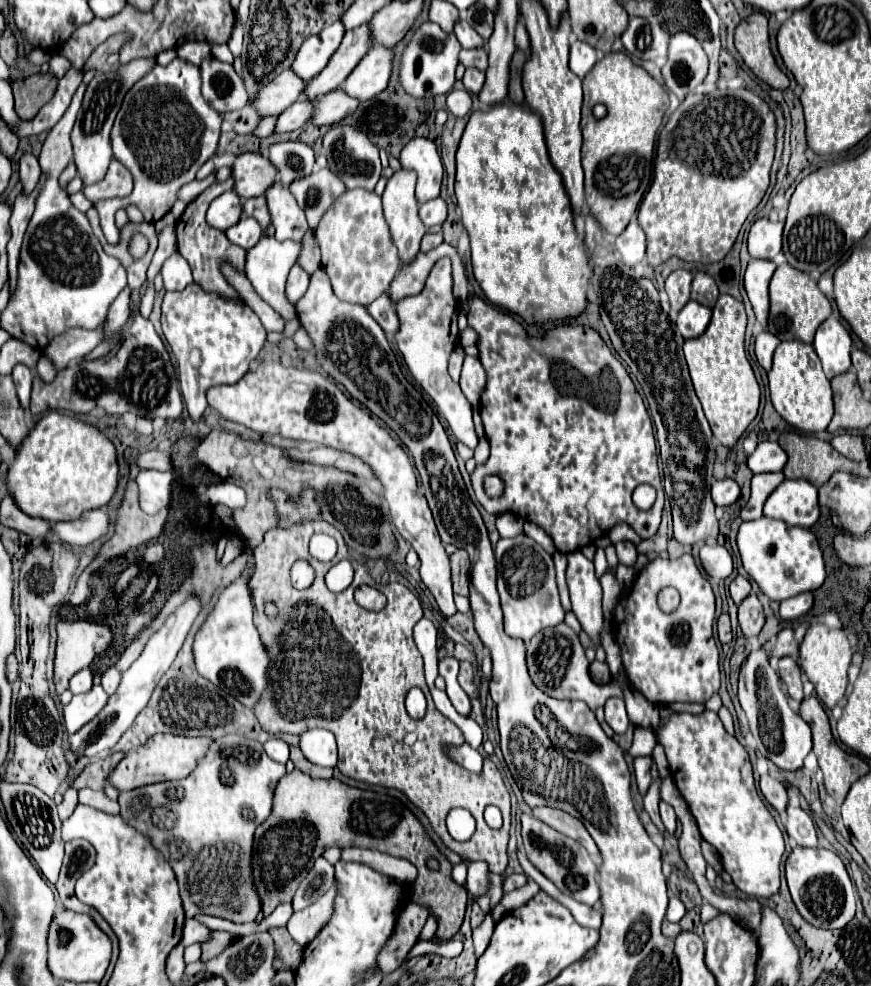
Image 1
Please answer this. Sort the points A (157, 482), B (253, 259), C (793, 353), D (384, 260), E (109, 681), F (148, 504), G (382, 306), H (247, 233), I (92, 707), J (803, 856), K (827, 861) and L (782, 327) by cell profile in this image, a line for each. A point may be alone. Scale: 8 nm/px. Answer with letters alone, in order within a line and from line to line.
A F
B
C
D
E
G
H
I
J K
L

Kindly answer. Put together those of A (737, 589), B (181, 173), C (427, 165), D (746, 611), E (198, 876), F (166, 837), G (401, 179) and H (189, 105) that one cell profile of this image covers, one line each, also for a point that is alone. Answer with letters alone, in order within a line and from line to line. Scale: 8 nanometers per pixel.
A
B H
C
D
E F
G

